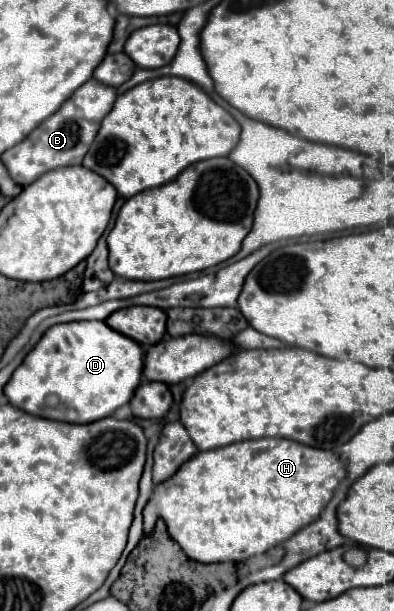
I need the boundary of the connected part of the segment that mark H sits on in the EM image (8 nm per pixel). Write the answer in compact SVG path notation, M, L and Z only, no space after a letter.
M253 439L225 445L221 449L197 451L185 461L173 477L153 487L153 493L143 509L145 531L151 533L157 519L163 519L169 537L181 543L185 555L201 563L245 561L253 555L289 539L301 527L313 523L327 501L333 497L335 487L345 477L341 459L333 451L313 449L289 439Z

